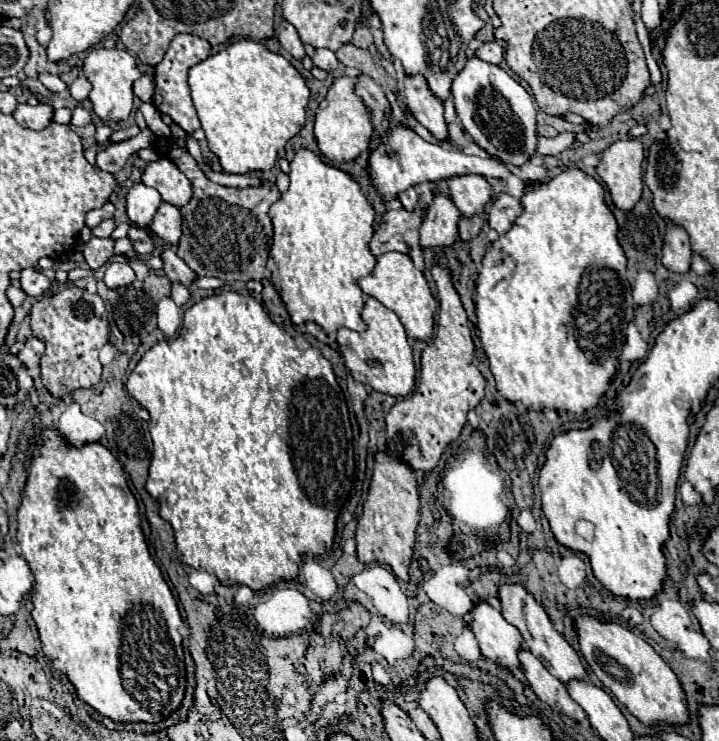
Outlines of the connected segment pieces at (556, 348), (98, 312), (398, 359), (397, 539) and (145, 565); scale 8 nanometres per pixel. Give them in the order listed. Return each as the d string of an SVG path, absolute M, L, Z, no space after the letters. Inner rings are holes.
M567 168L565 172L543 184L527 184L521 196L521 206L523 206L521 216L517 216L511 230L499 236L499 240L487 248L487 254L483 258L483 268L479 270L477 294L475 294L479 340L489 358L489 366L495 376L497 390L503 398L507 398L509 402L523 402L527 408L533 410L555 408L555 410L569 410L575 414L583 414L587 408L595 406L599 398L605 394L605 390L609 388L609 382L617 368L619 350L625 342L625 328L633 320L633 298L631 298L631 284L627 280L625 252L617 240L619 226L605 202L605 188L593 176L585 174L579 168Z
M69 284L61 292L39 298L31 308L31 330L47 344L41 356L41 378L55 398L65 398L75 388L91 388L101 380L99 350L109 340L109 322L97 294Z
M371 296L365 298L365 308L361 316L363 322L367 324L367 330L363 334L347 328L341 328L337 332L337 342L341 346L345 366L349 368L351 376L357 382L367 384L377 392L389 396L407 396L415 386L415 362L413 362L413 348L407 340L407 332L401 320Z
M379 450L375 454L375 468L371 476L371 486L367 492L367 500L363 504L363 514L357 524L357 558L361 562L379 562L389 564L397 578L403 582L409 580L409 562L413 556L415 530L419 524L419 488L417 488L417 472L395 458L389 450Z
M57 432L55 438L43 438L41 434L33 436L29 440L31 450L29 450L29 460L25 460L25 472L27 472L27 482L21 494L21 506L19 506L19 528L17 528L17 540L21 546L21 556L27 560L33 576L35 576L35 586L33 586L33 620L39 630L41 646L47 658L51 658L53 666L61 672L67 674L67 678L75 684L77 696L91 704L99 714L109 716L115 722L159 722L165 718L169 712L177 710L177 706L183 700L185 692L185 662L183 662L183 646L181 646L181 634L179 630L183 628L183 620L179 616L177 602L159 570L155 560L151 558L145 536L141 532L141 518L139 518L139 508L137 500L131 494L125 478L125 470L119 464L119 460L99 442L89 442L83 446L73 446L65 440L61 432Z

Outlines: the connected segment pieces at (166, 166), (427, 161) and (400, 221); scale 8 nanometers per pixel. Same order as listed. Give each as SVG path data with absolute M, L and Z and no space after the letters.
M159 158L145 166L141 172L141 182L145 186L157 188L163 202L173 206L185 206L191 198L191 182L187 176L167 158Z
M397 126L389 136L381 138L383 144L377 146L371 156L369 156L369 168L375 172L373 186L381 194L383 200L389 200L391 196L403 192L405 188L421 182L435 182L441 178L451 178L451 176L461 176L461 174L481 174L481 176L493 176L499 180L507 180L511 176L509 168L493 158L493 156L467 156L459 148L441 148L435 144L429 144L421 140L413 130L405 126Z
M433 192L421 194L419 196L419 206L415 208L415 212L409 212L405 208L395 210L395 212L385 212L381 218L379 228L373 234L371 240L371 252L375 256L381 256L389 250L397 250L397 252L409 252L409 246L403 240L403 232L409 228L419 228L421 226L421 218L423 218L423 208L427 208L427 204L431 202Z

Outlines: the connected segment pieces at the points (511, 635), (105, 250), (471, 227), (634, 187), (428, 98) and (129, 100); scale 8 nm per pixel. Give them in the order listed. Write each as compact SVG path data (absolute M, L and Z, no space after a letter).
M481 600L471 610L471 632L475 634L481 654L497 662L499 666L517 666L517 652L523 646L523 638L519 630L509 624L503 614L493 608L489 602Z
M95 238L85 244L83 256L91 268L101 268L113 256L113 240L111 238Z
M475 214L475 216L471 216L471 218L465 218L465 216L463 216L463 218L459 220L459 236L461 236L461 240L471 240L471 238L475 238L475 236L479 234L481 226L483 226L483 220L481 220L479 214Z
M639 138L617 140L607 146L597 174L609 188L613 204L629 212L641 198L645 150Z
M423 74L405 76L403 88L405 88L407 106L413 110L417 122L423 124L439 140L447 140L449 134L447 134L447 124L443 120L443 104L431 92L425 76Z
M91 50L83 62L83 74L93 84L89 100L93 102L93 112L103 120L127 120L133 110L133 82L141 76L137 60L127 50Z

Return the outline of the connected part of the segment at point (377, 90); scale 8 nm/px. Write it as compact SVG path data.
M359 74L359 82L355 86L355 92L365 100L365 104L371 108L372 112L381 112L386 114L386 110L390 109L390 104L386 99L383 88L379 84L375 84L369 76Z

